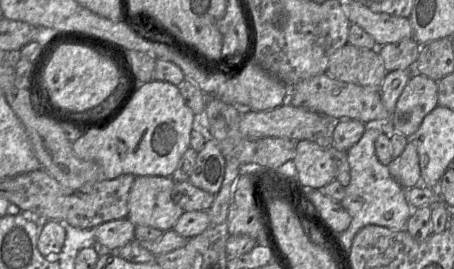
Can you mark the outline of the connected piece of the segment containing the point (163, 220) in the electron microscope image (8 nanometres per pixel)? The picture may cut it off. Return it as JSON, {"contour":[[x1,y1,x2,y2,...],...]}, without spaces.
{"contour":[[135,176,127,218,135,226,150,226,163,232,173,229,184,212,172,199,174,187,171,177]]}

